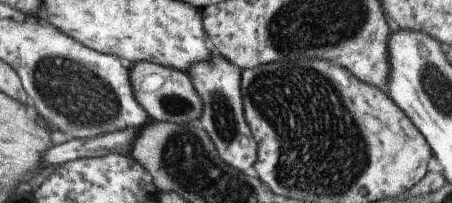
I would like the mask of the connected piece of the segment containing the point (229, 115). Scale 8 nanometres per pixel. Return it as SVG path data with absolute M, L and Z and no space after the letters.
M211 53L208 59L191 63L187 76L204 102L199 121L216 146L220 157L242 173L247 172L257 160L257 143L244 115L240 87L242 70L224 56Z

